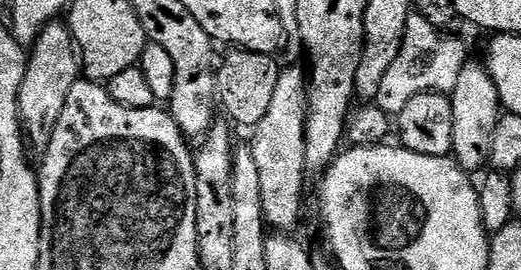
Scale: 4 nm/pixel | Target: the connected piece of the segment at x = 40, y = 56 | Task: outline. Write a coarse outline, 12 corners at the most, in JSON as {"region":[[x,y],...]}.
{"region":[[63,21],[35,38],[19,87],[30,146],[45,149],[81,77]]}

